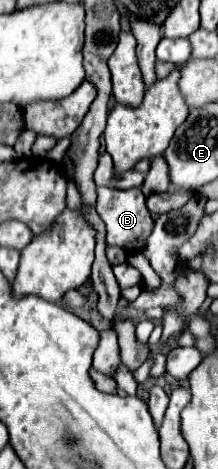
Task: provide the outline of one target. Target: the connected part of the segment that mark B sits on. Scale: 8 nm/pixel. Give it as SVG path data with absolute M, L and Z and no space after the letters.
M98 187L98 215L102 217L102 221L106 223L106 243L108 245L120 245L122 249L126 249L128 253L136 253L142 251L144 241L148 237L148 233L152 231L152 217L150 211L146 209L146 197L142 193L142 189L118 190L108 189L108 187Z

